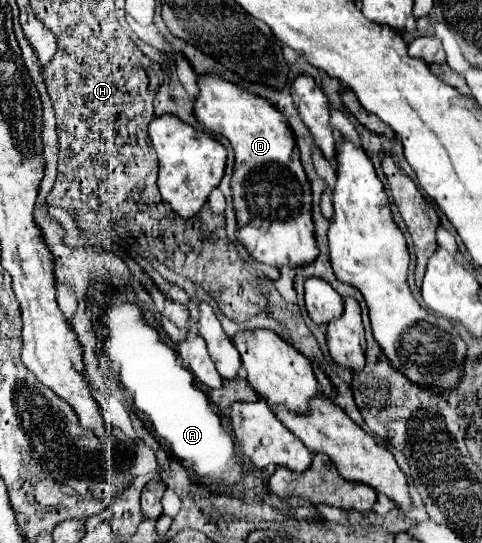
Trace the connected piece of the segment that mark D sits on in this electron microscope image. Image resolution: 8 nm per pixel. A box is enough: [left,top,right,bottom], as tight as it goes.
[196,75,318,267]

